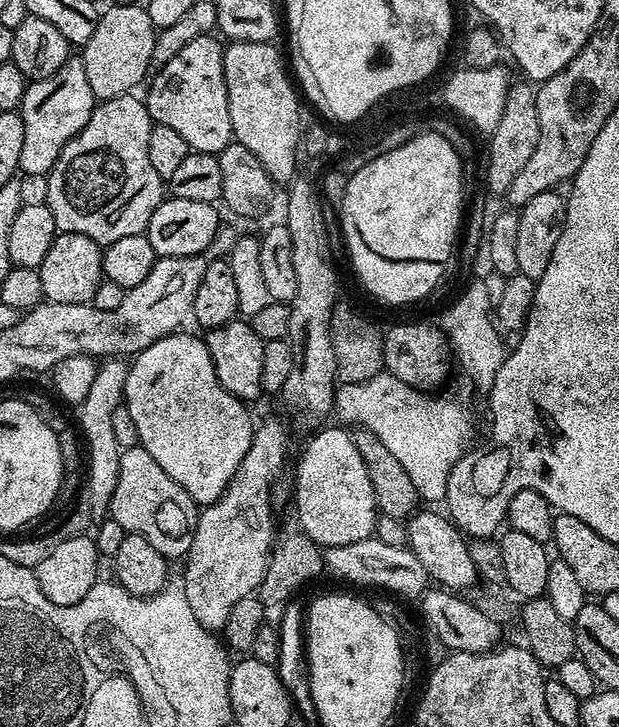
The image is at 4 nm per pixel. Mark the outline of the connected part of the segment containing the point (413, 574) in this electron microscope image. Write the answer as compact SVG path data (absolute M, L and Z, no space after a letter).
M375 536L350 542L347 546L330 547L323 553L325 565L330 572L332 570L340 579L358 586L376 586L416 600L427 591L430 584L427 568L422 566L410 548L389 546Z

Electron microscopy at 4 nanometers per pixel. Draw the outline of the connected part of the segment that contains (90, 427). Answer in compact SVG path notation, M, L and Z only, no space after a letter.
M104 358L99 361L94 383L90 386L90 391L86 393L86 398L78 406L80 412L80 428L82 440L88 443L86 448L86 492L88 497L86 503L92 510L93 521L99 522L105 519L110 508L110 497L114 486L118 482L118 466L120 465L121 449L118 441L114 439L113 415L114 410L124 399L124 387L128 377L128 364L120 358Z

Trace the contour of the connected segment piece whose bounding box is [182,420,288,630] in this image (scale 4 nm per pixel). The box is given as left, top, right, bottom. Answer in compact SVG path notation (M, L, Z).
M268 420L265 424L255 425L250 450L246 450L246 458L234 470L234 478L226 486L226 490L217 500L207 505L196 517L194 542L190 546L183 561L182 579L186 586L186 602L190 602L190 610L194 610L194 618L206 629L220 630L230 618L230 610L242 602L242 598L253 595L259 589L262 578L266 574L268 555L272 553L274 524L272 528L272 510L274 503L272 479L284 466L284 455L288 452L288 432L280 420Z

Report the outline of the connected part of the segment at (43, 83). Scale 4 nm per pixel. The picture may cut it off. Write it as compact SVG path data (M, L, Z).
M69 55L68 60L50 74L50 78L31 81L18 109L25 123L19 171L28 176L47 177L66 142L70 142L70 138L78 135L82 126L90 122L90 114L97 103L94 90L90 90L90 82L86 79L83 55Z

